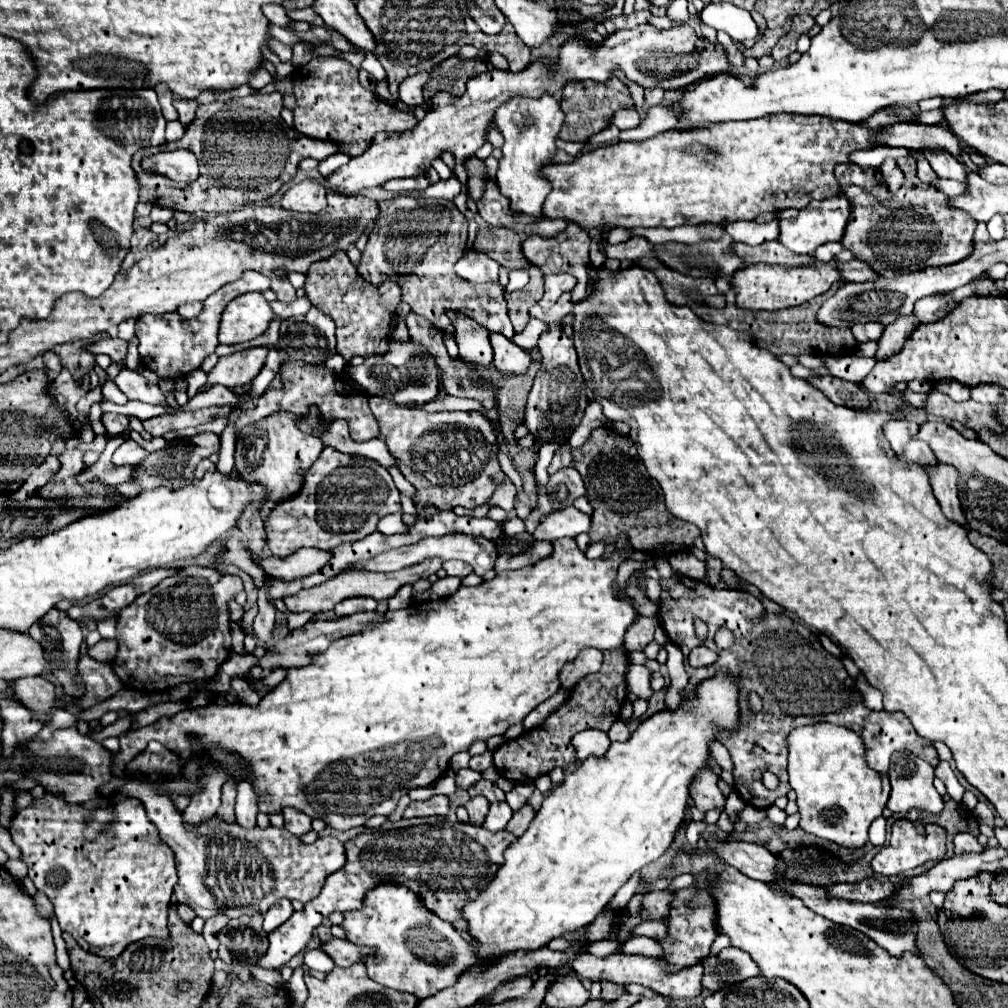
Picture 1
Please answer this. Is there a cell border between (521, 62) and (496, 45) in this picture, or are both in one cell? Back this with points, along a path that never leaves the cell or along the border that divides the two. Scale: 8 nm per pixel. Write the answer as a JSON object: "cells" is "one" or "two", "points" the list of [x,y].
{"cells":"one","points":[[512,49]]}

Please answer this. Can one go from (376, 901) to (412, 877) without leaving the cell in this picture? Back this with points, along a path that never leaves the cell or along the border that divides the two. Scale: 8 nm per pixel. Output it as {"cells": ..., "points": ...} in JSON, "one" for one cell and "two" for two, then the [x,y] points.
{"cells":"two","points":[[359,910],[365,903],[365,896],[370,891],[373,891],[373,888],[377,888],[381,884],[406,886],[419,897]]}

